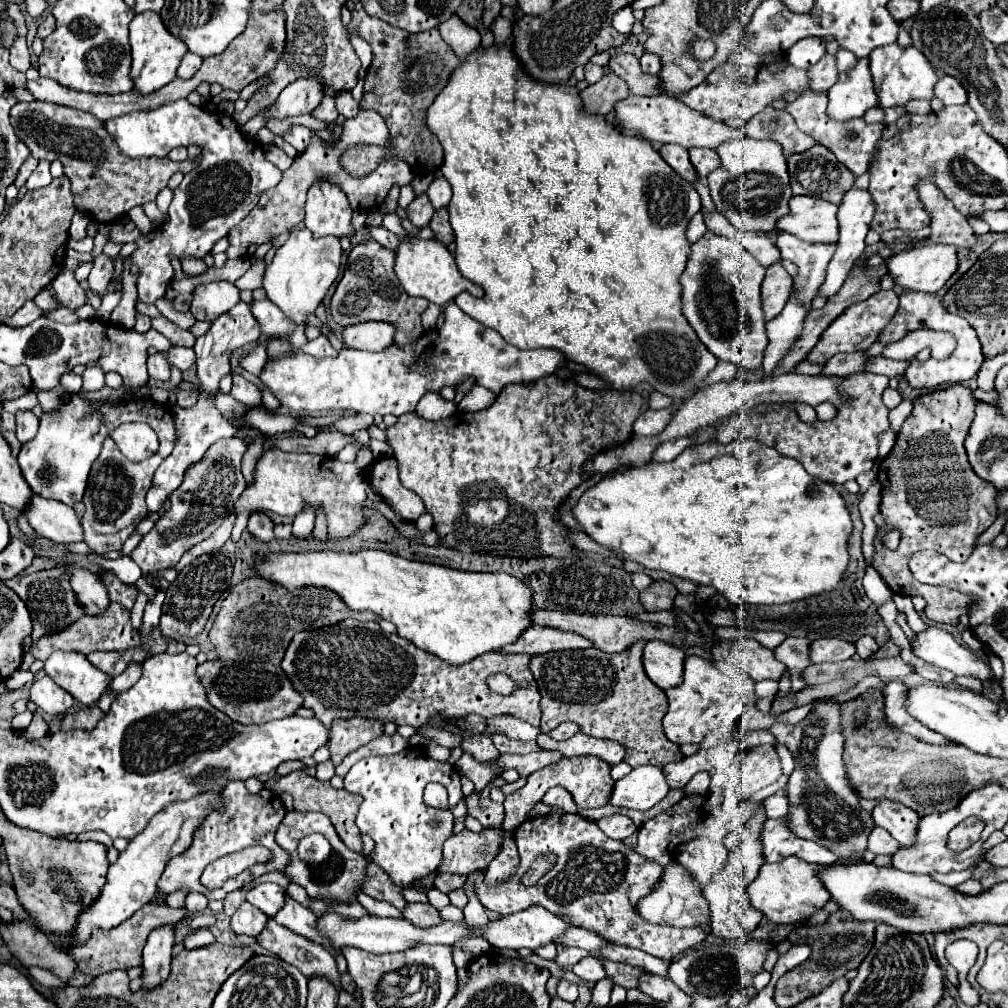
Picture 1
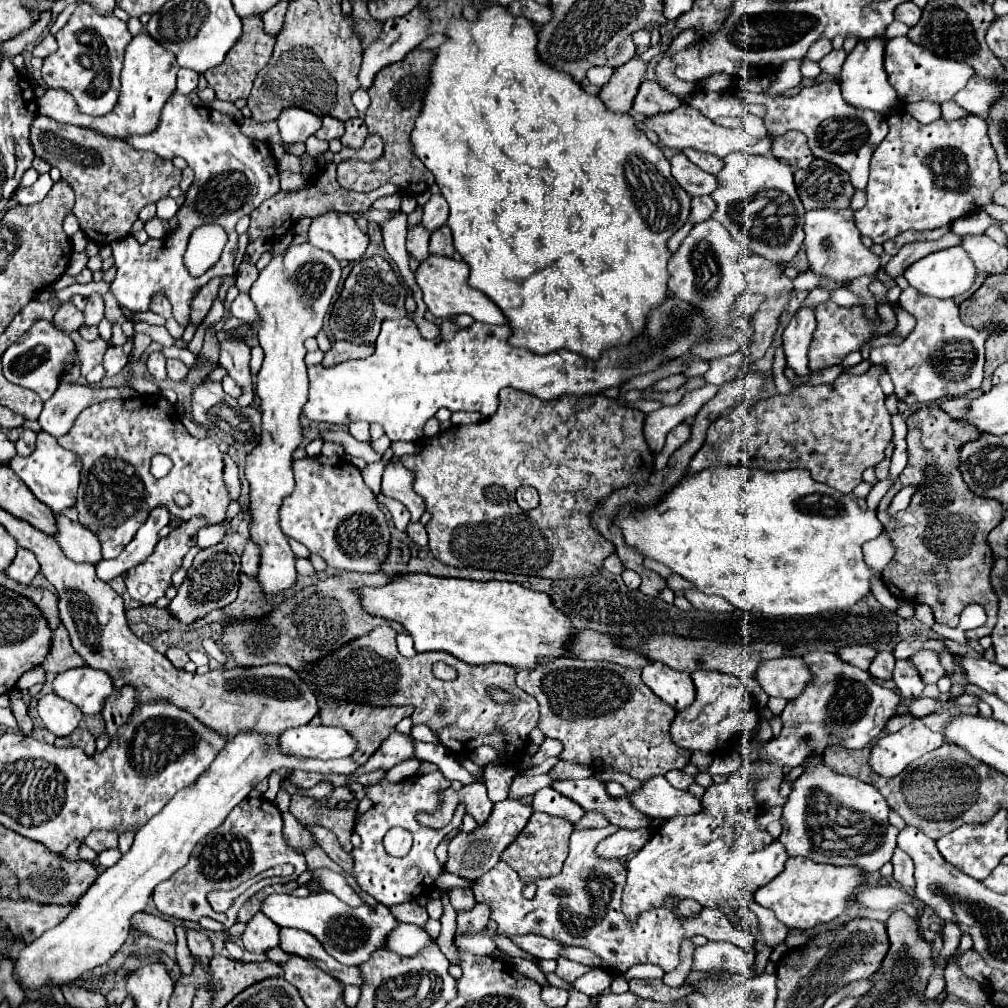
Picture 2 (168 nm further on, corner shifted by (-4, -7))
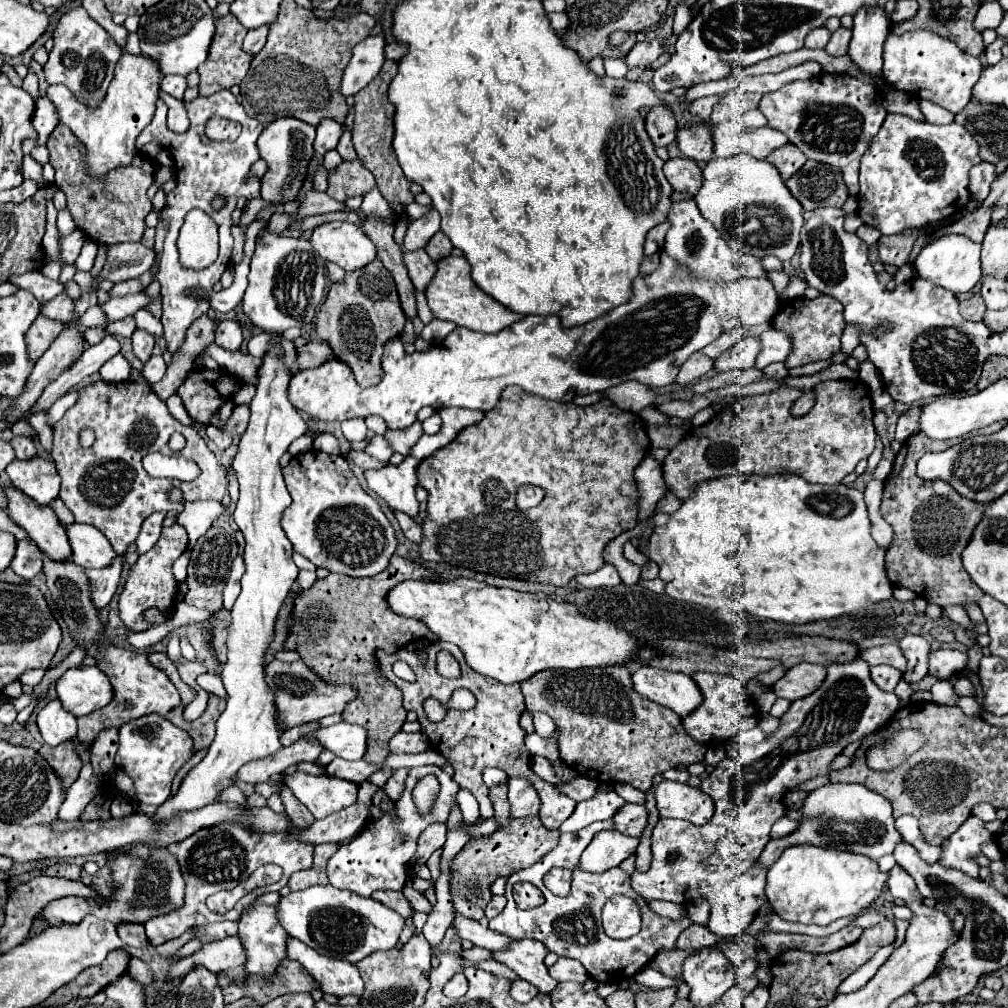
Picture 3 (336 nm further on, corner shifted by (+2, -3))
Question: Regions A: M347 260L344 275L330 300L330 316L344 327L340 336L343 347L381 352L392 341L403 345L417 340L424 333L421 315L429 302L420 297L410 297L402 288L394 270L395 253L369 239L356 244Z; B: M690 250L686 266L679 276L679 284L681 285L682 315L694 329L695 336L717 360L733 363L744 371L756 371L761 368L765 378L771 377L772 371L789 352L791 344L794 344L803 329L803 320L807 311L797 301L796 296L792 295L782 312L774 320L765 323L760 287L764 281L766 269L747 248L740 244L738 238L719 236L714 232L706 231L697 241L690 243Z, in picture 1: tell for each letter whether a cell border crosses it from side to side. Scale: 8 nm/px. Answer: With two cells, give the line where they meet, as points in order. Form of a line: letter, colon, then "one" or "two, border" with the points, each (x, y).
A: two, border (344, 328), (370, 320), (382, 321), (389, 323), (394, 328), (396, 339)
B: two, border (765, 323), (764, 327), (768, 342), (763, 353), (761, 367)

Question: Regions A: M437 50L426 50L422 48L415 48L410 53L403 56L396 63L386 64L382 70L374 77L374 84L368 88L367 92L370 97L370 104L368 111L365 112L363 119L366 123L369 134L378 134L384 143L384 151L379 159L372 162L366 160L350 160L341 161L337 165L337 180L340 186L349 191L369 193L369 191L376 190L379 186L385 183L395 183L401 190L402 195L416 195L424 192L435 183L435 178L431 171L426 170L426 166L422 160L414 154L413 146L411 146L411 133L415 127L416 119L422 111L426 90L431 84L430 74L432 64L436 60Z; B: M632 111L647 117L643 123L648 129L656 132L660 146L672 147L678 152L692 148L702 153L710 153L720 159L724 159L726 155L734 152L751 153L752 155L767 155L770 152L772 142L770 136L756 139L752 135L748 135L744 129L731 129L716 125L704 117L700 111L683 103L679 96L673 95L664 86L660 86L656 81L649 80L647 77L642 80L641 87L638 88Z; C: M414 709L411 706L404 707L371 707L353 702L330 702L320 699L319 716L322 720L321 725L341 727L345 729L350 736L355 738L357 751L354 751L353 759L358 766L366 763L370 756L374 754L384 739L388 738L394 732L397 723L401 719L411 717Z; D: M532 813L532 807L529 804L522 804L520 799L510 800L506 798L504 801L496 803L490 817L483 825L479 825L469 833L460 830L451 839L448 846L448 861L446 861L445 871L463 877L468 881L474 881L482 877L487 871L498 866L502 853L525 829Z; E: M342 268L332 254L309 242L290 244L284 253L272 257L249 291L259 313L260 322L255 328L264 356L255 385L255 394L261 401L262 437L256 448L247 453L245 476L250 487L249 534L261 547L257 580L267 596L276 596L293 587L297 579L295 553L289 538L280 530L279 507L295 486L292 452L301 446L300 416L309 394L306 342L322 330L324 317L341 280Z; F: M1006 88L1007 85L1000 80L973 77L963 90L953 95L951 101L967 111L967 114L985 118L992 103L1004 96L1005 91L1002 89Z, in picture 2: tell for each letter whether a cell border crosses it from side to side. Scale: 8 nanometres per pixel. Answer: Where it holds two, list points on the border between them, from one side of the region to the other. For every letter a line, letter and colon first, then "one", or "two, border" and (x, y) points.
A: one
B: two, border (684, 103), (672, 110), (647, 117)
C: one
D: one
E: one
F: one

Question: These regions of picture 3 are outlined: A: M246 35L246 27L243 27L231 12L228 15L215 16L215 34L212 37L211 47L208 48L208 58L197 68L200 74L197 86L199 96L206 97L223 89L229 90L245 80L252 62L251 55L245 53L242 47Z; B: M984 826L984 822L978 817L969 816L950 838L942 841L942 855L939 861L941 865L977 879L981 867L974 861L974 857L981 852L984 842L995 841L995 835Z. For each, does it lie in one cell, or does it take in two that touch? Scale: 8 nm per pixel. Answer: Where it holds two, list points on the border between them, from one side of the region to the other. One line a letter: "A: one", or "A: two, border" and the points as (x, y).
A: one
B: one

